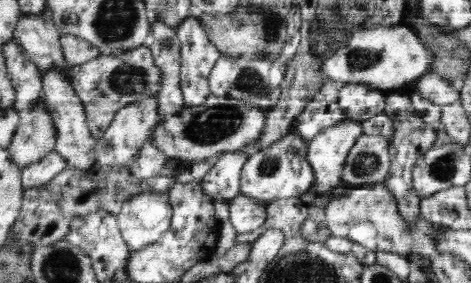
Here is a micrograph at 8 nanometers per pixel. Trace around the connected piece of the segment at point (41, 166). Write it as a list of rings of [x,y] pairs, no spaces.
[[[50,151],[38,164],[28,166],[21,170],[21,189],[23,191],[38,188],[45,182],[56,178],[62,170],[68,168],[68,160],[64,159],[60,153]]]

